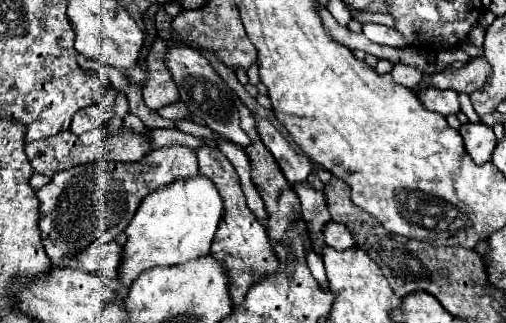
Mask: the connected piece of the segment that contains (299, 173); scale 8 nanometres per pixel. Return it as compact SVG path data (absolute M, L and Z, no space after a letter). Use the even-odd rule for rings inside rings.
M256 119L256 125L258 125L258 133L260 133L260 139L264 141L264 145L270 149L270 153L274 155L276 163L280 165L282 173L288 177L288 181L294 185L294 183L300 183L304 181L310 173L312 173L312 163L308 161L308 157L304 157L302 153L296 153L288 141L278 133L278 129L272 127L270 121L266 119Z

